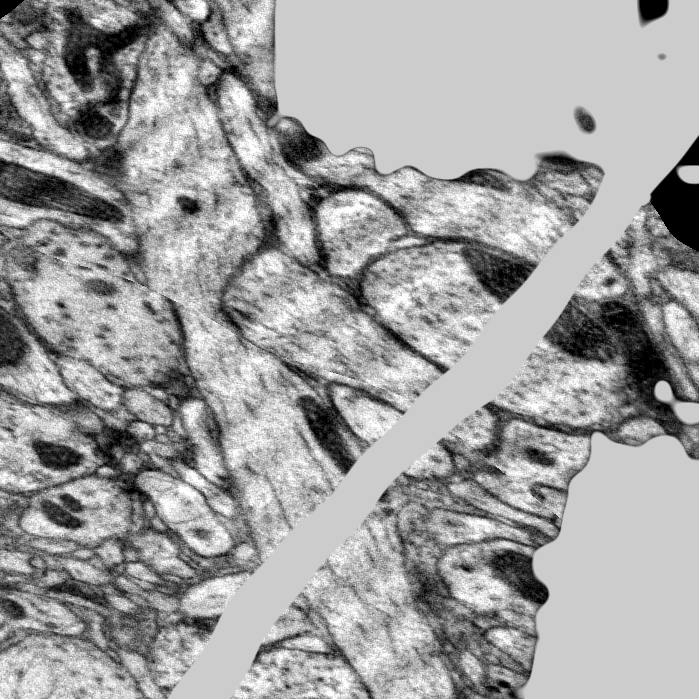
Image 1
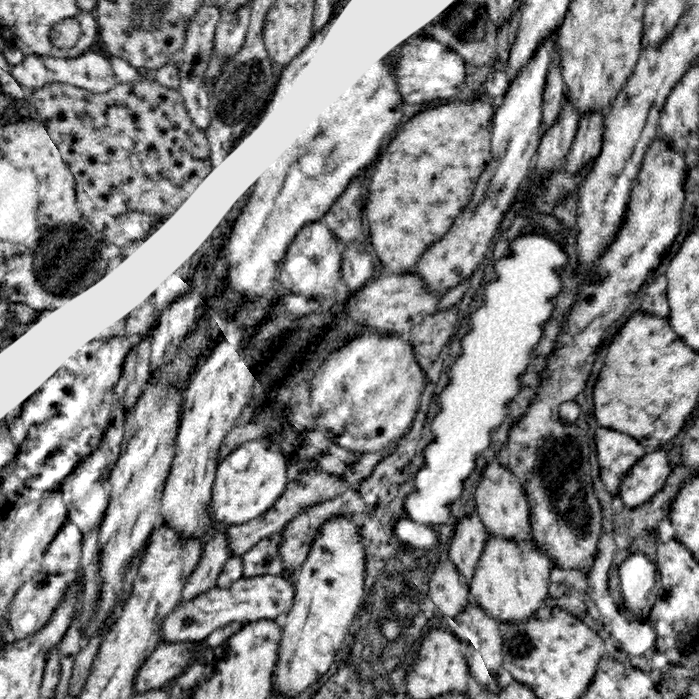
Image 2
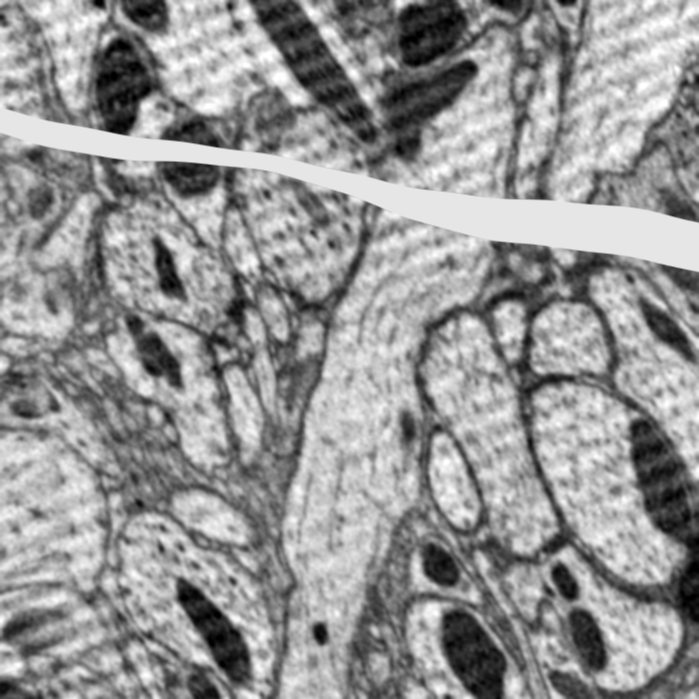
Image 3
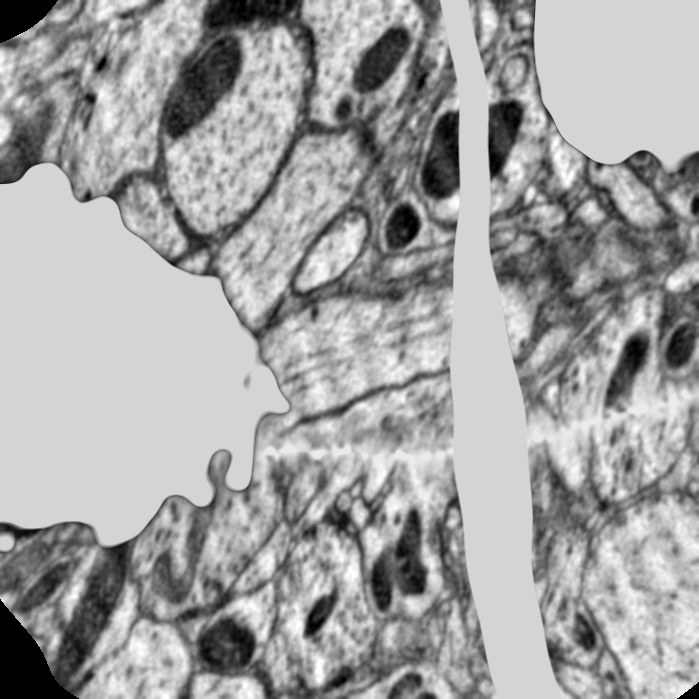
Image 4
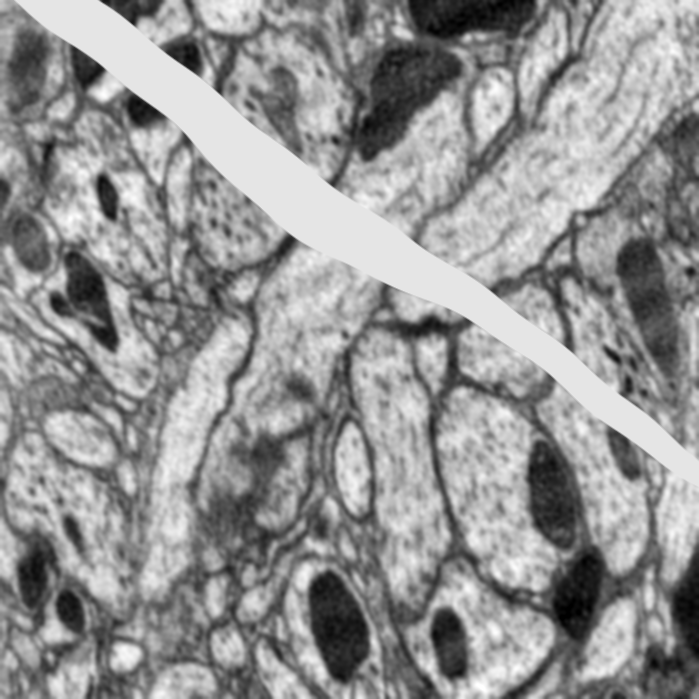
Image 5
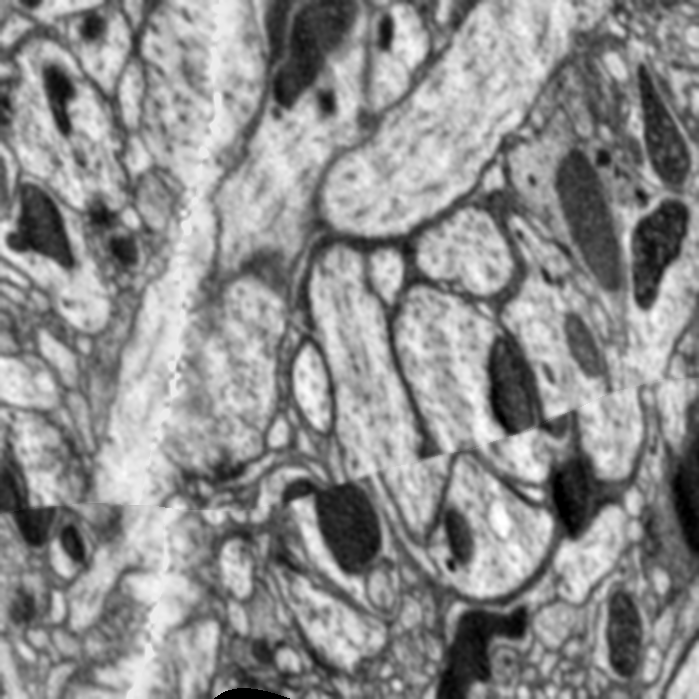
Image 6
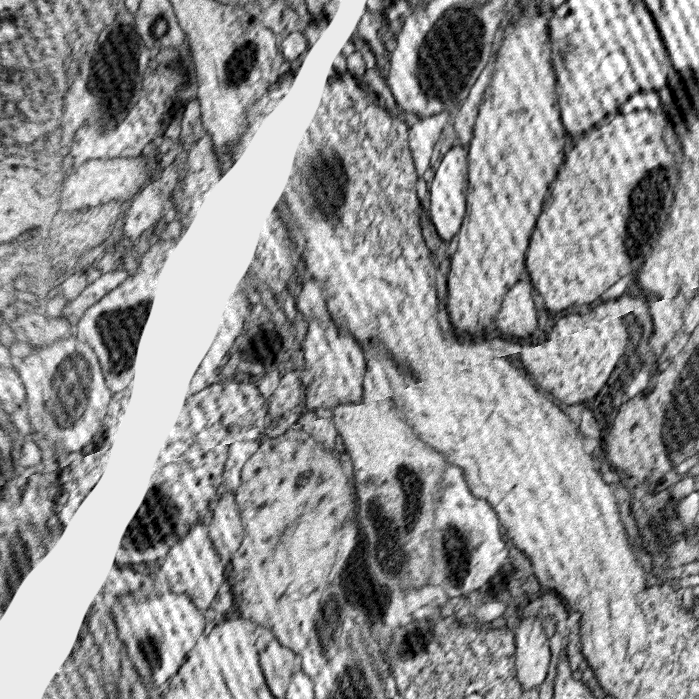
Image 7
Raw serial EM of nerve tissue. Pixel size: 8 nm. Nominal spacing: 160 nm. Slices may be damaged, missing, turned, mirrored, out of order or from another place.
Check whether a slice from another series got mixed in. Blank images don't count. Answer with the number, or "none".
2

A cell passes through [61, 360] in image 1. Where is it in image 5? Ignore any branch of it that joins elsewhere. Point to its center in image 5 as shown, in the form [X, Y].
[179, 196]

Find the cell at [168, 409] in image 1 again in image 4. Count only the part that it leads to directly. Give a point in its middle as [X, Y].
[303, 484]

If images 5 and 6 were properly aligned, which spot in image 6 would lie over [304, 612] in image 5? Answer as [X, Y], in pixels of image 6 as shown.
[319, 522]

